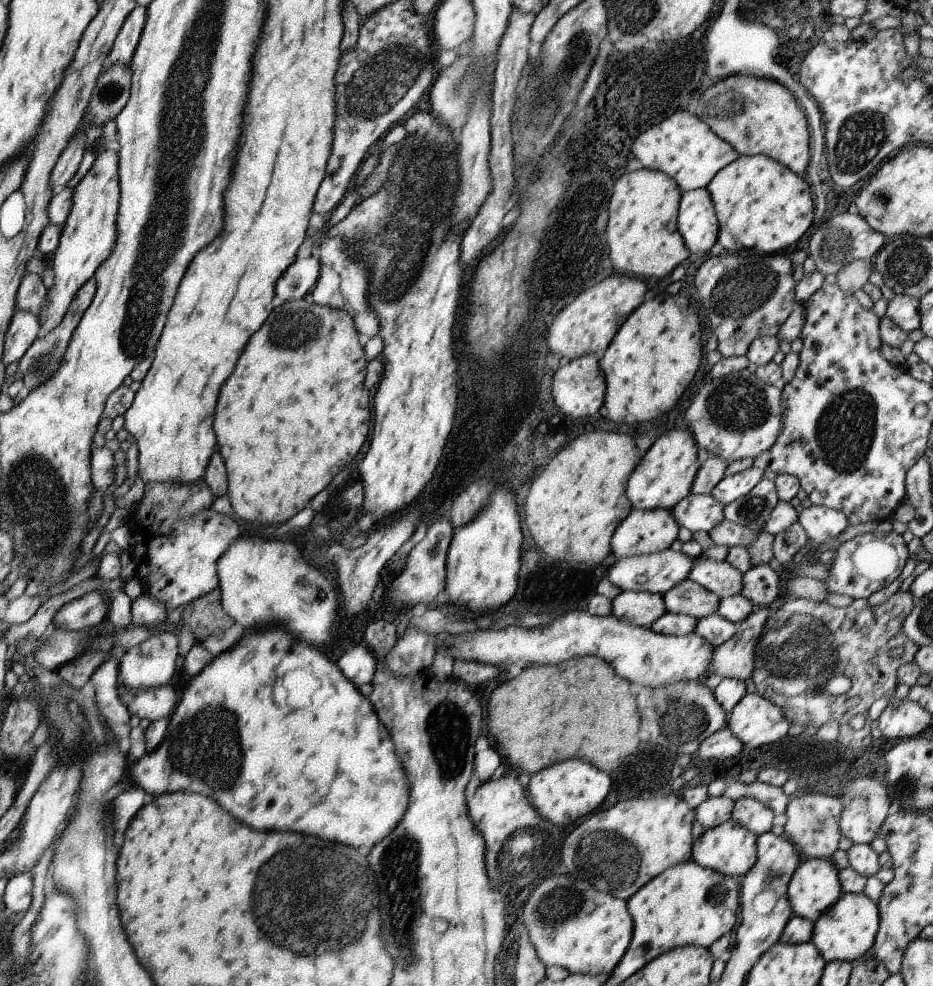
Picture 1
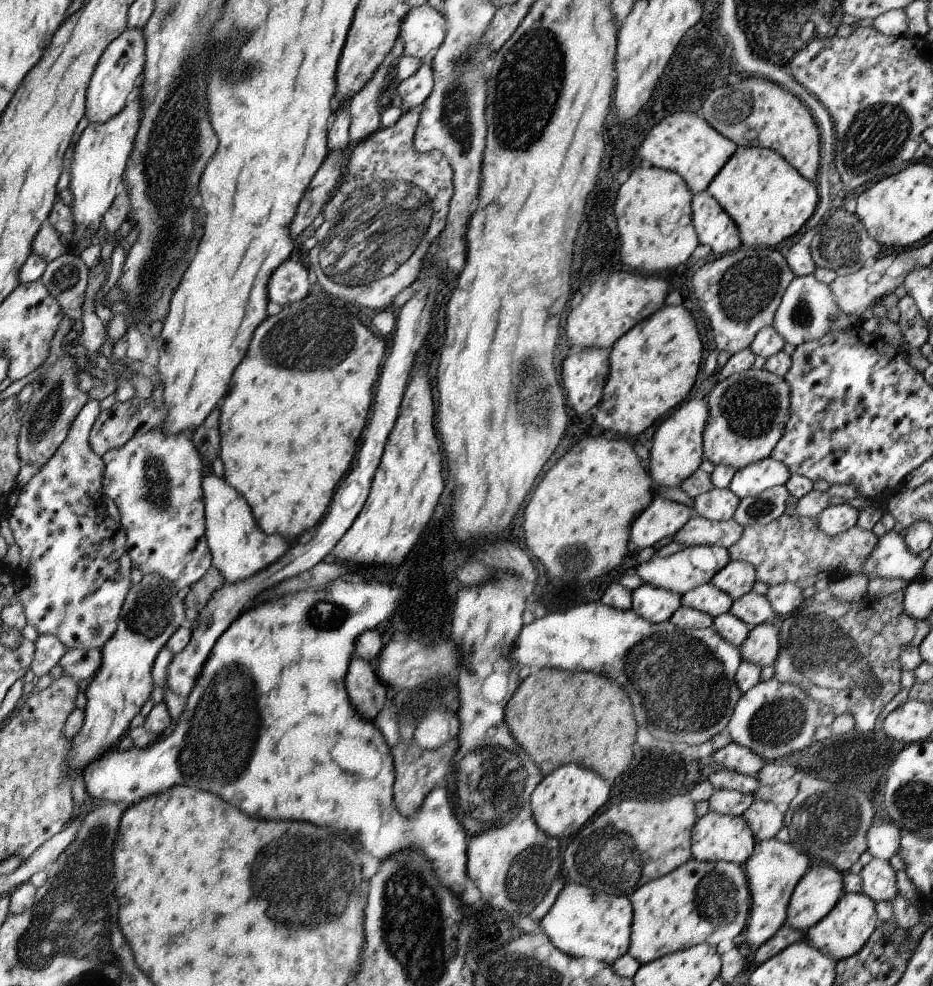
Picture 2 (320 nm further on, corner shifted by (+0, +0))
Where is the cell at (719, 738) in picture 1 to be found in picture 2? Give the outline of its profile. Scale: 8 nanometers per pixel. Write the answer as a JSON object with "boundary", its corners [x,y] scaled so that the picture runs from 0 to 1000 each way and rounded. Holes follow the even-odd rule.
{"boundary":[[[782,752],[780,757],[772,760],[761,768],[761,772],[767,773],[776,780],[787,782],[795,786],[811,787],[817,777],[822,773],[811,767],[804,759],[798,759]]]}

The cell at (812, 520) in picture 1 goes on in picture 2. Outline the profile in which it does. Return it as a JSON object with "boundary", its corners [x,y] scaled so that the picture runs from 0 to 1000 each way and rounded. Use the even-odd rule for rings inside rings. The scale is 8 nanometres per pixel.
{"boundary":[[[908,510],[889,512],[877,521],[877,535],[889,545],[896,545],[919,533],[920,519],[920,516]]]}

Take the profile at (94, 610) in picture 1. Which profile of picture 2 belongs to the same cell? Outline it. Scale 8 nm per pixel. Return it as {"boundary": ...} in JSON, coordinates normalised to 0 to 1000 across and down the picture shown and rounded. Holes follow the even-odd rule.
{"boundary":[[[41,643],[39,649],[39,663],[34,667],[34,682],[38,688],[50,685],[64,667],[71,662],[71,657],[64,649],[59,648],[56,643]]]}

